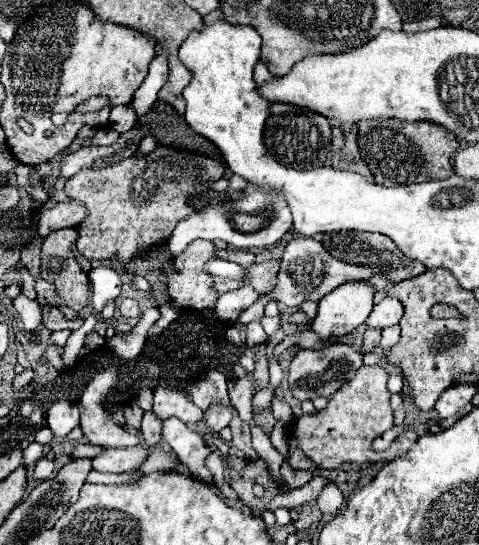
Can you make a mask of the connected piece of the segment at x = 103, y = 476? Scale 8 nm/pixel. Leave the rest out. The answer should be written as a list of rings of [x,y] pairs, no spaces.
[[[90,471],[86,477],[86,483],[134,483],[134,479],[126,473],[100,473],[100,471]]]

